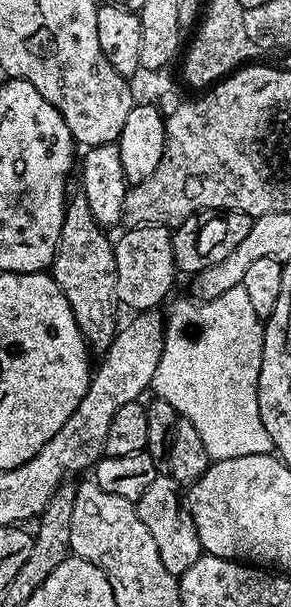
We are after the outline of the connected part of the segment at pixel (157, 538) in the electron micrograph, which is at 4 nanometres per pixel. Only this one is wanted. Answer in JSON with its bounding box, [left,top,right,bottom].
[135,473,202,576]

